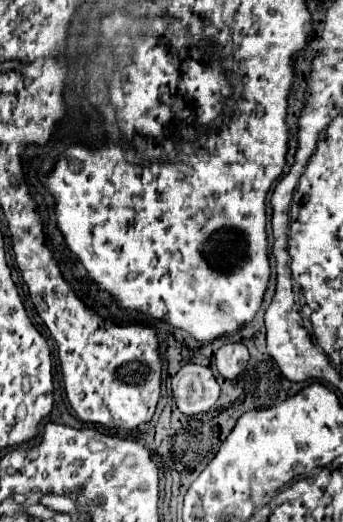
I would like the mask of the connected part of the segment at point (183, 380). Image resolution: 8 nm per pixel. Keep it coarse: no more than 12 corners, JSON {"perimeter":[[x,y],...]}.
{"perimeter":[[190,363],[172,377],[184,415],[218,401],[220,385],[208,367]]}

